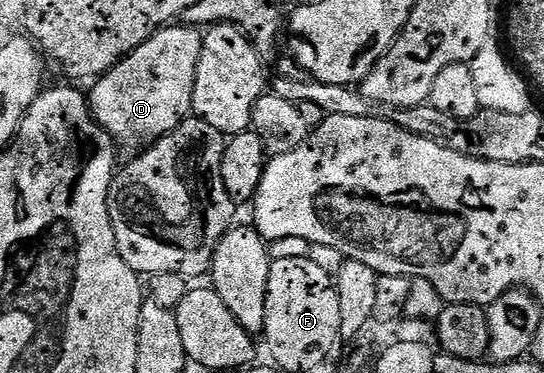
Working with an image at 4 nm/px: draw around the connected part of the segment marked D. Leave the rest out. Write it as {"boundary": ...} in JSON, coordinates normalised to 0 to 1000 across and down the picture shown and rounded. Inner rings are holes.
{"boundary":[[[314,64],[296,80],[283,83],[283,94],[265,118],[257,118],[241,145],[232,147],[222,166],[217,166],[204,188],[197,188],[171,223],[173,244],[164,244],[162,271],[165,276],[165,303],[171,306],[188,340],[208,365],[211,383],[239,408],[259,408],[272,391],[281,391],[285,381],[294,378],[305,359],[314,359],[333,327],[351,303],[349,282],[353,279],[353,236],[360,225],[360,177],[368,161],[368,129],[371,126],[373,83],[369,78],[346,70],[340,64]]]}

